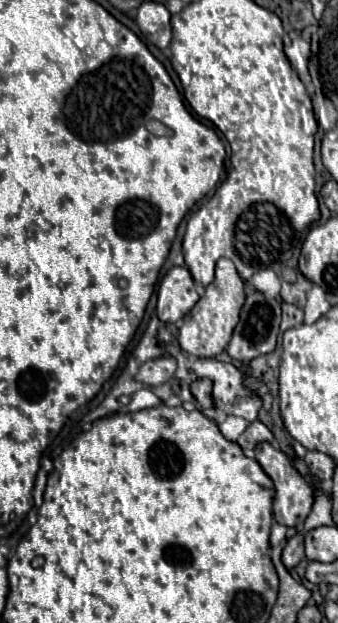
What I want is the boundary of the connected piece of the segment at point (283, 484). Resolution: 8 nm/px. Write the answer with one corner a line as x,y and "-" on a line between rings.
259,443
255,447
255,459
263,467
263,471
271,477
273,487
275,487
275,497
273,497
275,521
285,525
285,527
297,527
299,529
303,525
303,521
307,519
307,515
311,511
311,503
313,503
313,489
311,489
309,481
297,473
297,469
293,467
291,459
285,453
273,449
269,443

